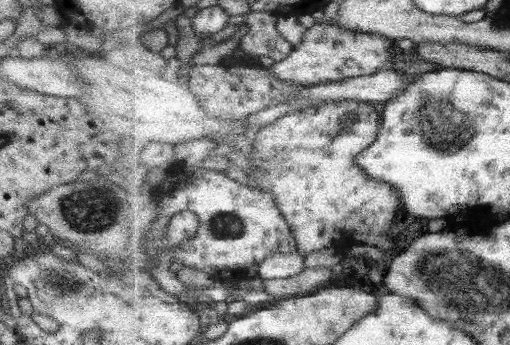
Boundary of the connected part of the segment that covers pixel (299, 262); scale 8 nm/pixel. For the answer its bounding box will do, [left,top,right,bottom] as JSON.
[260,252,307,280]

